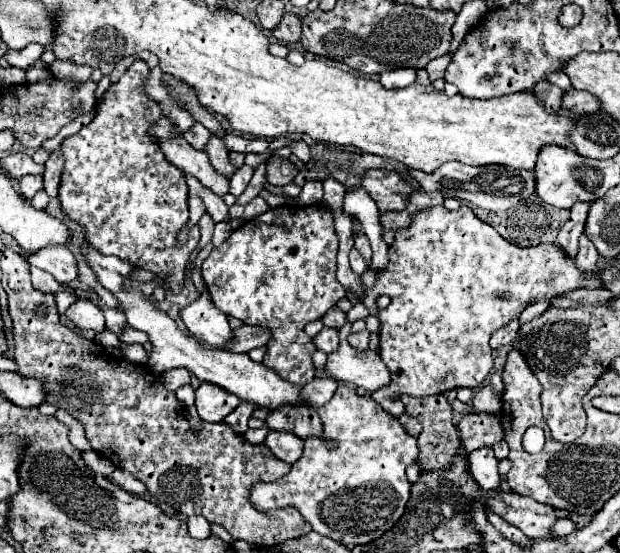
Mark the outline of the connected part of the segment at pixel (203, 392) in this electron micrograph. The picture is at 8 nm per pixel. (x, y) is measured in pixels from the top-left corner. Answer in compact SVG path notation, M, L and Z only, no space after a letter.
M202 383L196 389L198 415L208 423L220 423L236 407L238 407L238 397L230 397L230 393L218 389L218 385Z

